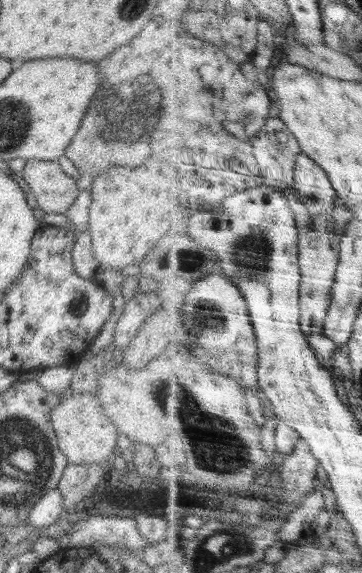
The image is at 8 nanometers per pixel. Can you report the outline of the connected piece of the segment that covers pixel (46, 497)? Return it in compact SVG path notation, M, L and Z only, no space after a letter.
M58 488L48 490L31 504L27 513L27 523L36 528L48 528L58 521L63 512L63 497Z

